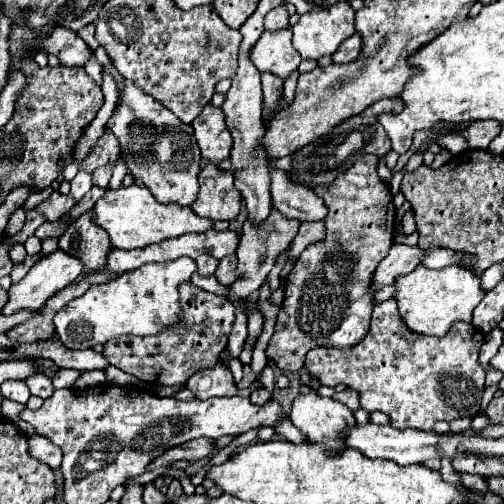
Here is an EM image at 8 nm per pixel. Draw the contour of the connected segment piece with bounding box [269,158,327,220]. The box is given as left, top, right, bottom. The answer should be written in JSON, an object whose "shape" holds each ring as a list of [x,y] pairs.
{"shape":[[[275,158],[269,160],[269,176],[275,210],[291,220],[323,220],[327,214],[323,200],[319,200],[311,188],[295,184],[287,172],[275,168]]]}

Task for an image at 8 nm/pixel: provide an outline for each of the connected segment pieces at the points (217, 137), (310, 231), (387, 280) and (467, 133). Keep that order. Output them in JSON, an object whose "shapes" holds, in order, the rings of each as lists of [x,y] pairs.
{"shapes":[[[[207,104],[203,112],[193,120],[193,128],[195,128],[195,138],[201,148],[203,160],[215,166],[221,164],[223,160],[229,160],[233,138],[223,124],[221,108]]],[[[301,222],[295,238],[291,240],[289,248],[285,250],[285,252],[287,252],[287,258],[299,258],[299,254],[301,254],[309,244],[323,240],[323,236],[325,236],[323,222]]],[[[395,244],[391,248],[391,252],[387,254],[387,258],[379,264],[379,268],[375,270],[375,280],[373,280],[373,288],[379,290],[385,284],[391,284],[397,276],[405,276],[411,272],[411,268],[419,266],[423,256],[427,250],[423,250],[421,246],[407,246],[407,244]]],[[[477,120],[467,124],[465,128],[457,128],[455,132],[465,136],[471,150],[487,150],[489,142],[501,132],[501,124],[497,120]]]]}

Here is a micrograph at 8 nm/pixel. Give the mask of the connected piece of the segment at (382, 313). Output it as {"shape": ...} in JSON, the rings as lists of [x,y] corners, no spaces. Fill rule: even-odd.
{"shape":[[[389,298],[373,308],[371,326],[367,336],[353,348],[331,348],[321,346],[313,348],[305,356],[305,368],[311,376],[315,376],[325,386],[345,384],[359,392],[361,408],[367,412],[383,412],[391,418],[393,428],[419,428],[431,430],[437,420],[457,420],[463,416],[479,414],[481,396],[485,390],[485,370],[479,366],[479,348],[485,342],[483,332],[473,328],[471,324],[455,324],[451,332],[443,338],[423,336],[407,328],[403,318],[399,316],[399,306],[395,298]]]}

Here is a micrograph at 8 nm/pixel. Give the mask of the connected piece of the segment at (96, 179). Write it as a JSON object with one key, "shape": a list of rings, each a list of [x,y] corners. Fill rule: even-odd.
{"shape":[[[109,164],[97,168],[97,170],[93,172],[93,184],[95,184],[95,186],[101,186],[101,188],[107,188],[111,174],[113,174],[113,168],[109,168]]]}

